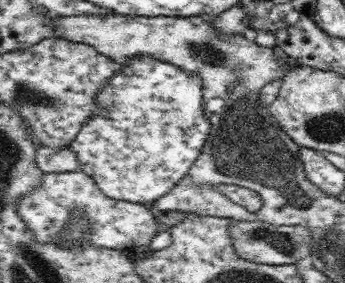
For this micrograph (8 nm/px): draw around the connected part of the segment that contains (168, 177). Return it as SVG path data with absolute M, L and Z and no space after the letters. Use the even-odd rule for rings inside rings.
M149 55L131 58L97 95L96 101L105 107L104 112L101 110L89 118L70 143L79 160L79 169L92 177L101 192L110 198L143 204L163 197L191 169L209 135L211 122L203 114L202 85L199 74L189 74L172 63Z

